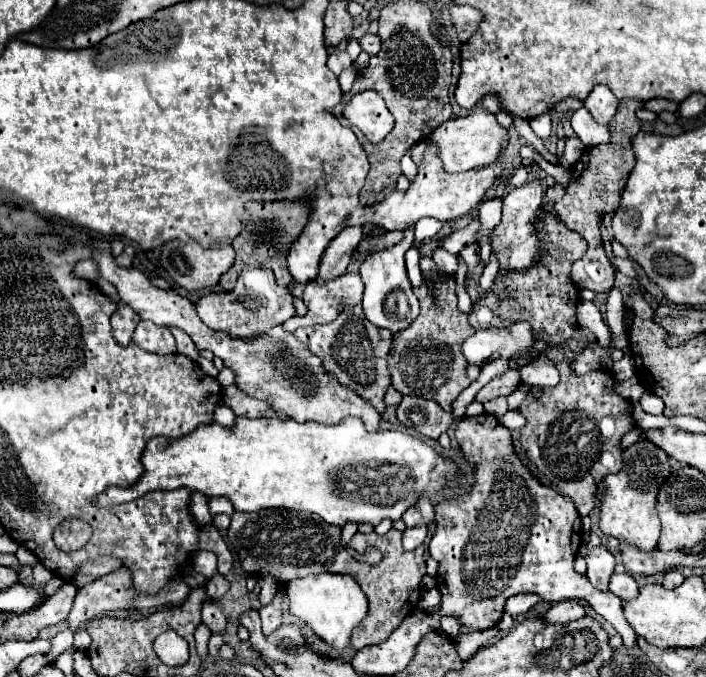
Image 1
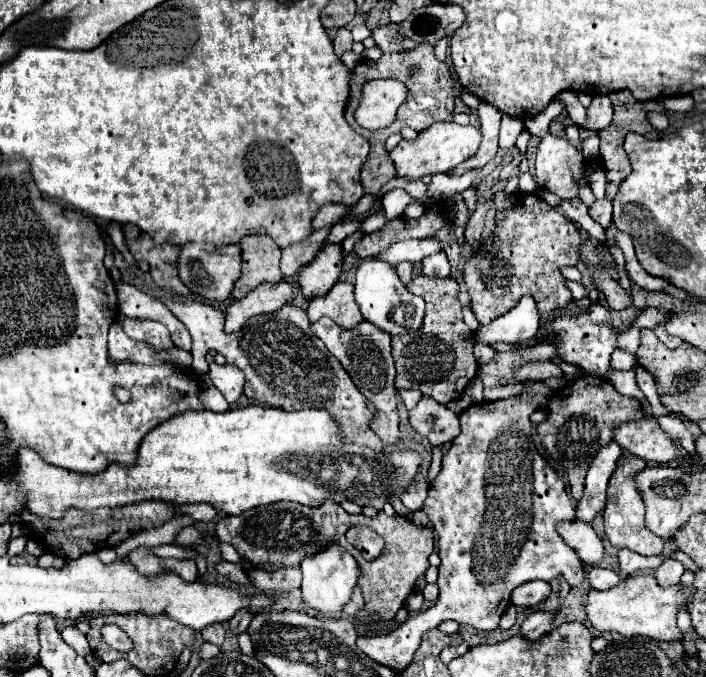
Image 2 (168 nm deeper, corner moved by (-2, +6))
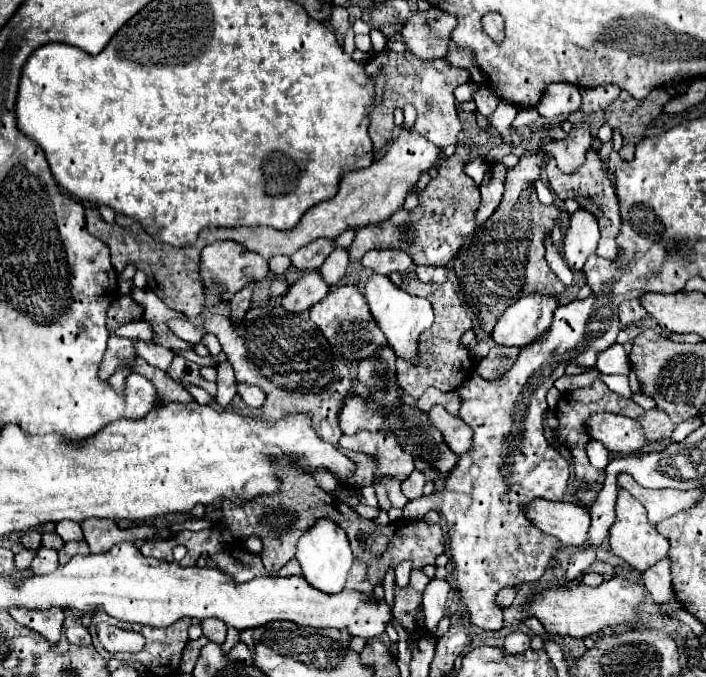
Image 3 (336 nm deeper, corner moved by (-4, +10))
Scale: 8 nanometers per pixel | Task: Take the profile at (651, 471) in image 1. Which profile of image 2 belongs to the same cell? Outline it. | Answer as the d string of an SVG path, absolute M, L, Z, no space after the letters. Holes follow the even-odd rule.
M623 454L617 460L617 468L609 480L609 490L607 490L607 506L603 510L603 520L605 520L605 536L609 542L617 548L629 548L637 554L643 556L655 556L663 552L663 540L655 534L649 532L645 526L645 504L643 498L639 496L639 488L635 488L635 476L647 468L647 462L639 456Z

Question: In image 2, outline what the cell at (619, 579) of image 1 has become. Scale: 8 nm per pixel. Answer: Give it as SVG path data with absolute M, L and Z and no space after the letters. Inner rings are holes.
M589 566L589 568L587 568L587 578L589 578L589 584L591 584L595 590L609 590L609 588L613 588L615 584L623 582L623 578L621 578L615 570L599 568L599 566Z

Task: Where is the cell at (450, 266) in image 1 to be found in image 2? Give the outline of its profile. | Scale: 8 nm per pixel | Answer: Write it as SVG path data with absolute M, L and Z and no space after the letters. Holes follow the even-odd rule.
M439 252L435 256L429 256L429 258L423 258L423 274L425 276L449 276L451 272L451 264L447 260L447 254L445 252Z

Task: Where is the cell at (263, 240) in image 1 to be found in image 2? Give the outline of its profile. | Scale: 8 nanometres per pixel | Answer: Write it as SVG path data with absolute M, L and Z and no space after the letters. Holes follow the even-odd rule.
M245 236L241 240L241 276L233 286L231 298L239 300L253 288L257 288L261 282L279 282L283 280L283 272L279 268L281 250L271 238L259 238L257 244L253 244L253 238Z

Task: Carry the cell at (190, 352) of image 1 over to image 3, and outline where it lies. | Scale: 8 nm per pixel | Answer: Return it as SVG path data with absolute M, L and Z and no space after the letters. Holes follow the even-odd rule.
M173 318L173 320L169 320L167 324L169 324L169 328L171 328L173 334L177 334L181 340L185 340L185 342L189 342L189 344L197 344L197 342L201 342L201 338L203 338L203 332L197 330L189 320Z

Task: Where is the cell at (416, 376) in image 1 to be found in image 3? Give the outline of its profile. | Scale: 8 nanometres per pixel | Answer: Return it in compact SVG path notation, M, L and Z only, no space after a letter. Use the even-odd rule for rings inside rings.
M417 278L409 280L405 284L405 292L409 292L411 296L425 296L435 310L435 322L429 330L425 330L419 336L419 366L411 366L405 360L397 360L397 382L399 386L411 394L413 398L421 396L429 386L439 388L443 392L449 390L457 390L473 372L473 360L469 356L469 350L465 346L461 346L459 338L465 330L471 330L471 318L467 314L467 308L459 296L459 292L455 290L455 286L451 282L443 282L443 284L425 284Z

